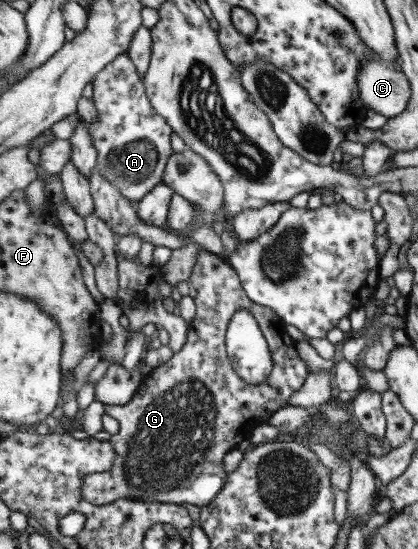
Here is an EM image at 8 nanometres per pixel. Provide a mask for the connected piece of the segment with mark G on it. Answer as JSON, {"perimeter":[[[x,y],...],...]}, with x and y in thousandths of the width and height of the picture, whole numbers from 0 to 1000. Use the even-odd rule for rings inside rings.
{"perimeter":[[[481,452],[476,461],[471,461],[471,481],[462,490],[457,506],[447,514],[452,534],[471,556],[471,574],[462,585],[450,588],[450,605],[447,616],[438,632],[426,639],[423,645],[416,645],[400,659],[376,667],[366,676],[356,678],[356,685],[344,689],[344,694],[337,698],[337,705],[328,710],[325,719],[313,732],[304,738],[256,738],[256,756],[266,756],[275,763],[285,765],[289,785],[285,789],[268,792],[266,803],[275,821],[280,821],[280,834],[270,842],[270,852],[251,860],[220,862],[201,874],[201,905],[206,913],[213,913],[220,920],[251,922],[263,916],[275,916],[285,909],[316,909],[342,914],[359,916],[404,916],[404,918],[426,918],[443,922],[462,920],[481,925],[486,922],[502,920],[517,907],[519,902],[526,902],[526,894],[536,891],[538,880],[543,878],[545,867],[550,865],[533,847],[533,836],[538,829],[553,821],[553,818],[567,816],[567,811],[577,803],[593,800],[596,787],[605,778],[620,778],[629,770],[644,767],[644,760],[651,760],[660,749],[667,749],[679,740],[687,740],[691,727],[725,705],[725,698],[734,696],[739,687],[739,665],[715,650],[715,639],[711,639],[711,619],[701,617],[687,599],[682,599],[682,585],[672,585],[665,570],[658,570],[658,565],[641,561],[639,557],[620,556],[610,552],[600,541],[591,541],[586,530],[581,530],[581,515],[572,512],[572,501],[567,494],[553,486],[531,463],[519,459],[500,457],[498,454]],[[572,563],[586,563],[598,566],[610,581],[617,587],[617,592],[636,616],[641,625],[641,636],[651,645],[651,654],[656,656],[653,678],[648,685],[639,689],[639,698],[629,699],[603,699],[591,696],[577,681],[567,681],[567,674],[553,665],[553,654],[543,652],[543,632],[538,632],[538,607],[543,607],[543,592],[557,583],[557,570]]]}

